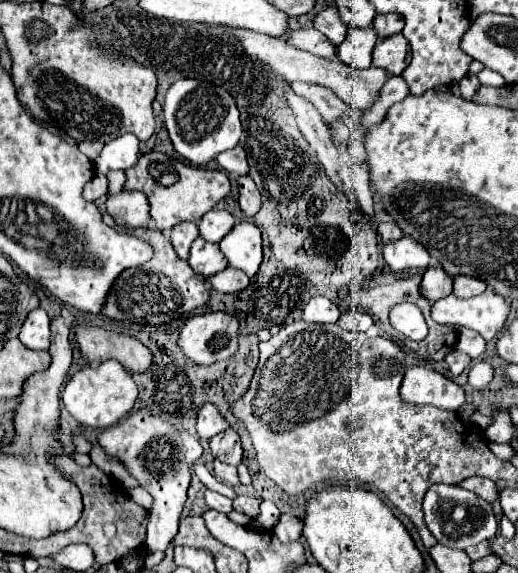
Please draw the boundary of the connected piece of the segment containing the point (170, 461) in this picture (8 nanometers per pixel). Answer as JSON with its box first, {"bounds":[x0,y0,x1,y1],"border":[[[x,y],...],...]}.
{"bounds":[98,409,204,553],"border":[[[138,409],[118,425],[104,429],[98,435],[98,445],[106,451],[106,455],[118,459],[130,471],[130,475],[138,479],[140,487],[152,495],[154,501],[148,517],[146,549],[148,553],[166,551],[168,543],[178,531],[180,513],[184,509],[186,491],[192,479],[192,467],[204,453],[200,441],[188,431],[176,429],[170,421],[164,421],[146,409]]]}

